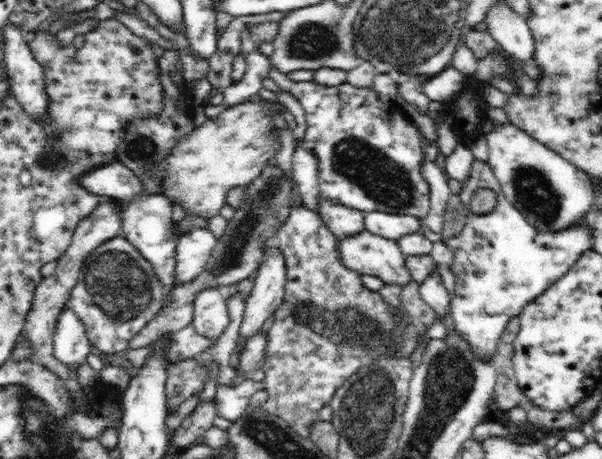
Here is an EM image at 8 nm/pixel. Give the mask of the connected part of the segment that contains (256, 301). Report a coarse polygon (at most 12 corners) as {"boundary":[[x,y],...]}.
{"boundary":[[271,245],[238,332],[245,342],[283,304],[287,265]]}

